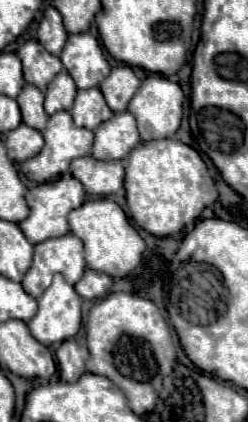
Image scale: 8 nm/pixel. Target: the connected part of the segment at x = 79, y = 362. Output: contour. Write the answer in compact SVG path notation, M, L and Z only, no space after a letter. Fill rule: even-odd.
M66 339L60 349L56 351L58 357L58 367L60 367L60 377L62 381L74 383L84 375L84 365L88 361L88 349L86 345L78 343L76 339Z

